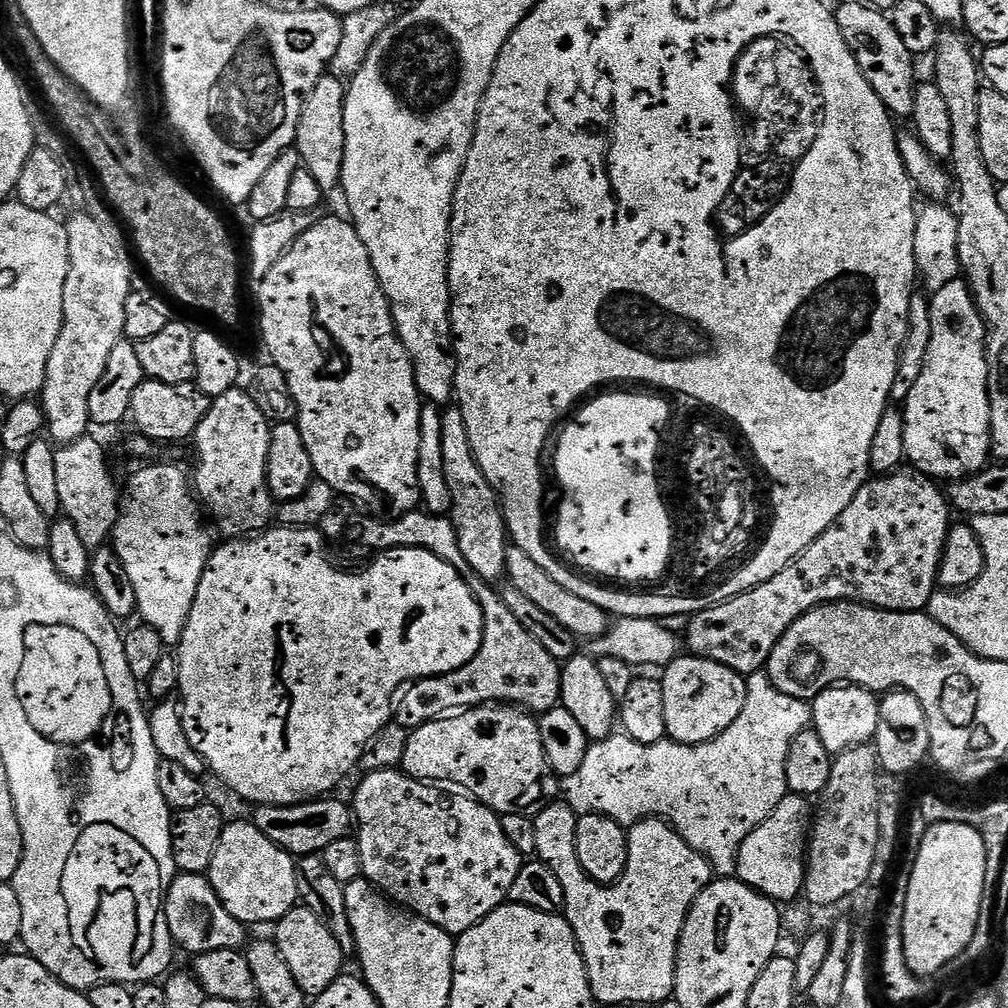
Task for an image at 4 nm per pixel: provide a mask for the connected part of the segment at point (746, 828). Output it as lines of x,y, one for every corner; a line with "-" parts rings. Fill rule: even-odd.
767,671
753,672
751,676
747,677
747,682
746,702
742,706
742,714
738,714
738,718
734,718
734,722
730,722
730,726
726,730
719,732
712,740
707,740
701,744
680,744
676,740
665,738
659,740
656,744
643,744
629,736
613,734
607,736
604,740
589,743
586,758
582,758
582,766
578,766
578,770
574,770
574,774
563,777
563,803
572,807
577,817
590,815
593,812
596,815
605,815
606,818
613,819
614,822
623,826
631,826
637,824
640,820
647,820
649,818
667,820
672,825
672,829
691,848
698,850
698,854
702,854
711,862
713,873
717,877
735,877
737,875
736,863
739,860
739,850
747,836
760,824
766,822
771,812
782,802
784,796
789,793
788,783
786,782
786,754
790,754
790,742
794,742
794,738
798,738
798,734
809,731
812,723
811,703
807,700
792,698
790,694
782,694
782,690
778,690
778,686
774,686
774,682
770,682

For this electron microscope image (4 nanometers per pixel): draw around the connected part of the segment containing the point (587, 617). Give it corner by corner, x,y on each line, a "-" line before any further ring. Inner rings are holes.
515,546
509,547
504,569
509,585
523,593
523,596
530,598
543,612
550,614
559,625
572,632
574,637
586,636
586,640
591,642
597,636
608,633
610,614
607,610
602,606
594,606
594,602
586,602
586,598
578,598
578,594
574,594
574,590
566,590
562,582
554,582
554,578
546,574
546,570
542,570
542,566
538,566
538,562
534,562
534,558
526,554
526,550

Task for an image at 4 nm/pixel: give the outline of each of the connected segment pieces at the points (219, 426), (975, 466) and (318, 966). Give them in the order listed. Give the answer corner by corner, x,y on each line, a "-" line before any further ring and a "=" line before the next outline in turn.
237,386
226,390
226,394
215,397
210,406
210,410
206,414
206,418
202,418
202,422
196,428
196,435
194,437
194,443
196,443
196,456
200,461
196,464
196,476
194,472
194,492
198,497
199,503
204,504
208,508
212,508
212,512
216,515
216,520
220,523
220,528
224,534
254,534
259,530
264,530
269,527
270,521
274,516
274,501
271,492
268,491
266,485
268,483
268,455
270,454
270,446
272,445
272,430
273,425
270,423
265,409
256,405
256,400
248,392
243,392
243,387
=
963,279
950,281
942,290
930,296
930,350
926,354
926,366
914,390
903,401
904,455
907,463
917,472
923,472
937,481
955,481
973,475
990,460
990,398
988,397
988,359
984,349
984,320
976,309
972,290
=
303,906
292,908
274,925
274,939
278,950
282,950
282,958
286,958
286,966
290,966
290,974
294,974
294,982
303,990
305,997
315,998
326,990
345,971
346,953
338,946
338,938
322,926
322,918

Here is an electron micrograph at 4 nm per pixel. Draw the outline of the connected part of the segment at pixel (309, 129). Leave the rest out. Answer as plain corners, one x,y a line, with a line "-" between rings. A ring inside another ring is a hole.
333,74
321,76
320,81
309,90
304,97
302,114
296,127
296,153
300,155
300,163
317,180
318,186
326,194
341,187
340,179
344,169
346,154
346,130
344,129
344,94
345,81

